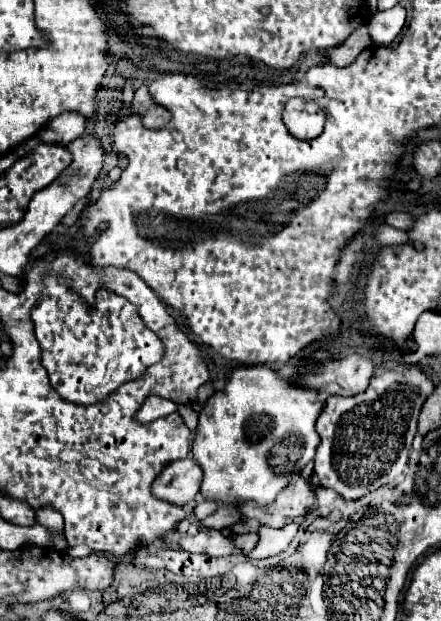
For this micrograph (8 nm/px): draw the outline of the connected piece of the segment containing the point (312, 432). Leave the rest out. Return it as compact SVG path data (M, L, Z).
M239 366L239 368L235 368L235 370L231 372L225 388L223 388L221 392L215 392L215 394L207 400L203 412L199 414L199 424L197 424L197 432L195 432L195 440L193 440L193 448L191 448L191 450L193 450L195 460L197 460L197 462L201 464L201 468L203 468L203 490L201 490L203 498L217 500L217 502L225 502L225 504L235 504L235 506L239 506L239 504L243 504L243 502L249 502L249 500L253 500L253 502L257 502L257 504L269 504L269 502L273 502L275 496L289 484L289 480L291 480L291 476L293 476L293 468L297 468L299 464L301 464L301 468L303 468L309 460L313 460L315 450L317 450L317 446L319 446L319 434L317 434L317 430L315 430L315 420L317 420L317 416L321 414L321 410L323 410L323 402L317 398L317 390L299 386L299 384L295 384L295 382L289 382L287 378L279 378L277 372L275 372L271 366Z

